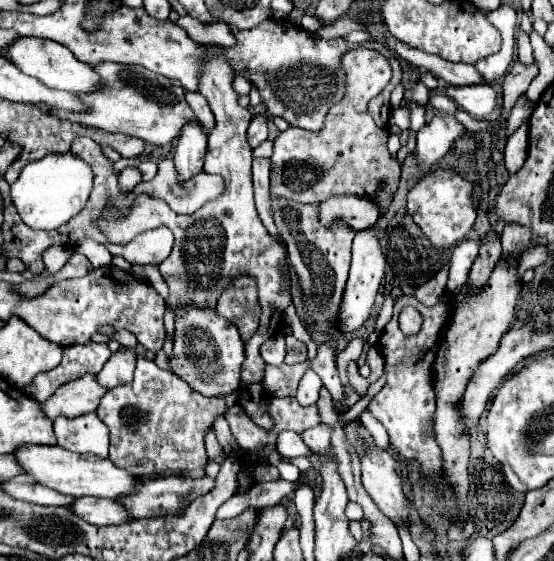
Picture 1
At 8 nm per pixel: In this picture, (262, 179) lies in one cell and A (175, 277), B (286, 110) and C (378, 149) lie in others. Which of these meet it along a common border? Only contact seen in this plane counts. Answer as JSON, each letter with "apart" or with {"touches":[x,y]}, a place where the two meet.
{"A":{"touches":[256,208]},"B":"apart","C":{"touches":[269,174]}}

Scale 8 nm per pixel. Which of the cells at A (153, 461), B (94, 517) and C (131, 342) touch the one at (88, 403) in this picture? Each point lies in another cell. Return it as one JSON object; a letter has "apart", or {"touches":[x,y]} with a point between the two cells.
{"A":{"touches":[100,399]},"B":"apart","C":"apart"}

